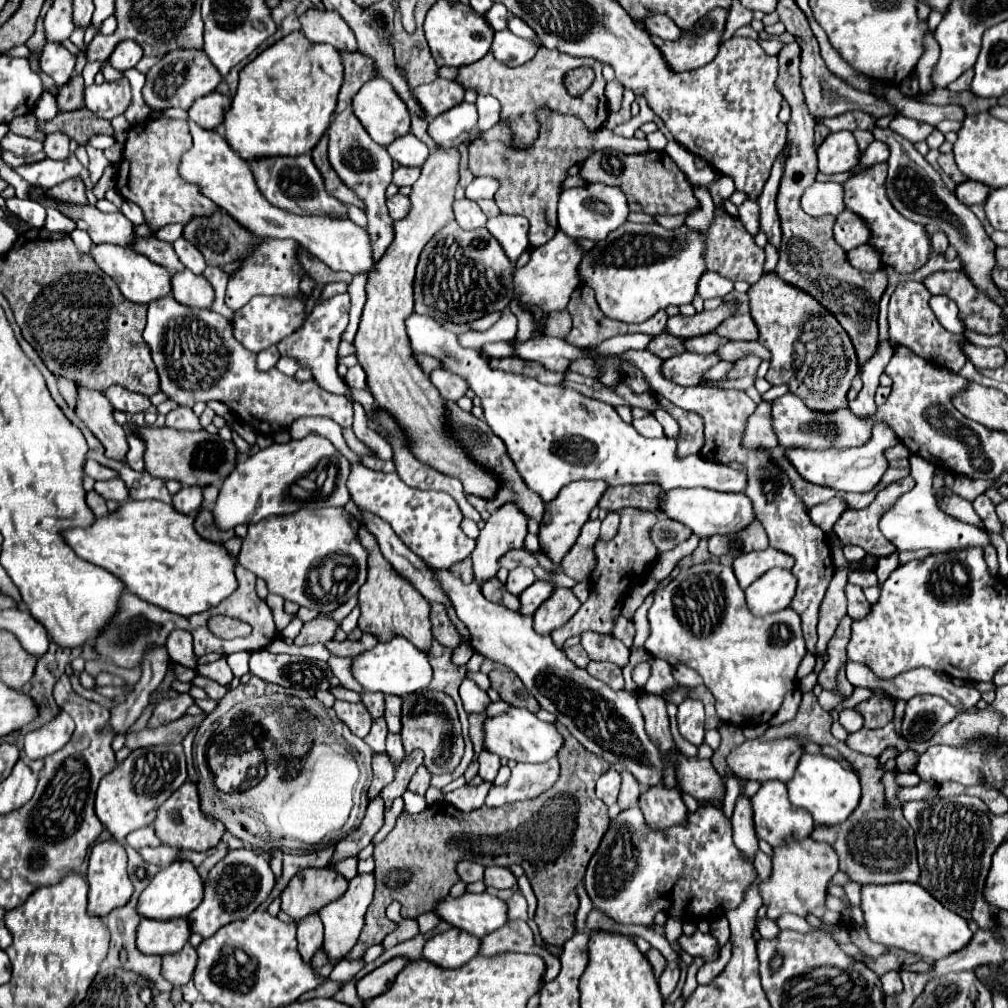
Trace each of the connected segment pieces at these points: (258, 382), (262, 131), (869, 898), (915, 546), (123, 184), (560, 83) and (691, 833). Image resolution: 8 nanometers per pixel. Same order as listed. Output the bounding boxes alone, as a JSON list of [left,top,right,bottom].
[[143,296,353,434],[223,32,343,162],[861,882,973,962],[879,458,991,552],[117,120,221,230],[457,48,609,148],[585,804,757,926]]

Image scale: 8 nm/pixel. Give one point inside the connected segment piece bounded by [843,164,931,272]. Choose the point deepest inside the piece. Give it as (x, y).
(905, 245)

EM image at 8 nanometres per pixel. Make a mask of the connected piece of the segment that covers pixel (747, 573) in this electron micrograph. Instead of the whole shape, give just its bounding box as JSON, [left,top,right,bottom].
[733,548,793,588]

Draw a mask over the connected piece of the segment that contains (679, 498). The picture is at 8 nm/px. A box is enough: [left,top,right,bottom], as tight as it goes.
[659,488,757,538]

